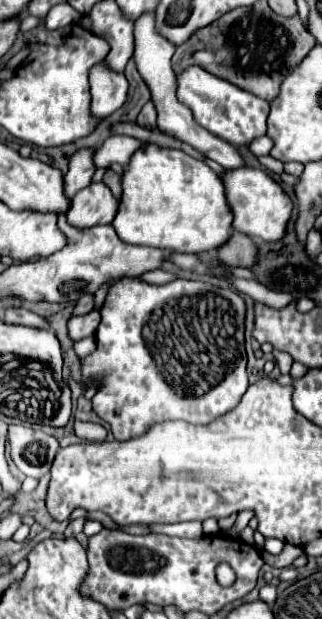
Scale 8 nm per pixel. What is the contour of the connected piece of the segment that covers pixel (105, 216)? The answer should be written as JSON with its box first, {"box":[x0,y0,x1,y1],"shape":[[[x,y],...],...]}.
{"box":[66,183,118,229],"shape":[[[92,183],[70,201],[66,219],[78,229],[88,229],[96,225],[108,225],[114,221],[118,201],[104,183]]]}

